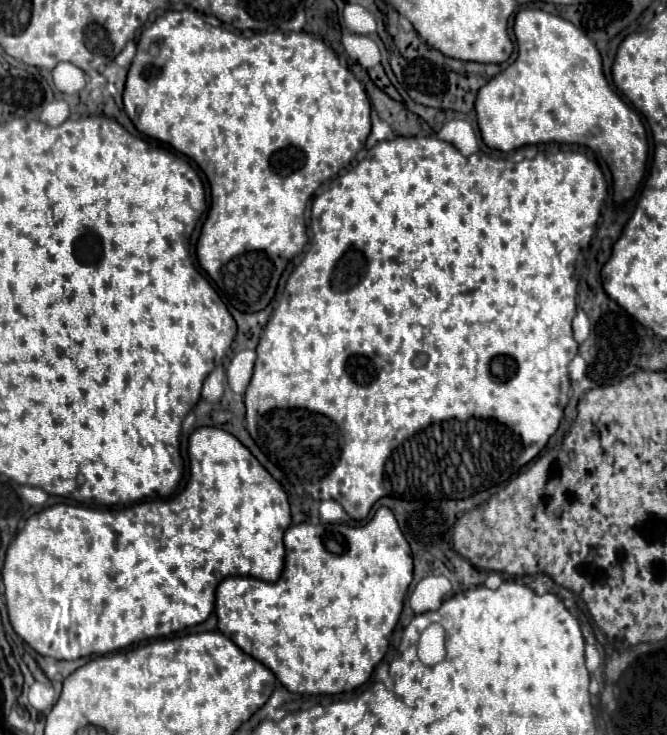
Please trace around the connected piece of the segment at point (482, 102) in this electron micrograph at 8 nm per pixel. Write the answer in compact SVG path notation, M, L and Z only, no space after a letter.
M520 9L514 17L514 35L518 41L518 59L494 75L476 95L476 119L482 141L500 151L514 151L524 145L536 143L576 143L590 147L600 155L614 177L614 201L622 203L630 199L646 171L648 134L639 114L616 91L610 89L604 73L602 59L594 41L570 21L546 13L542 9Z

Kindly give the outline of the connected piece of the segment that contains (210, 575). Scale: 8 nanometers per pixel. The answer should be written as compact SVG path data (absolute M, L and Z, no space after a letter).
M198 427L188 439L188 455L190 455L190 479L182 493L176 499L162 499L162 501L142 501L132 503L126 507L112 507L112 509L88 509L76 505L52 505L42 509L40 513L32 515L24 529L10 541L4 567L2 567L2 581L4 581L4 597L8 607L8 617L14 631L40 655L52 659L78 659L86 655L104 655L124 647L130 647L140 641L168 637L178 633L186 627L198 625L208 619L214 609L214 591L220 581L232 575L248 575L262 581L276 581L284 567L284 543L282 535L290 527L290 505L284 489L280 483L258 463L258 459L228 431L218 427Z

